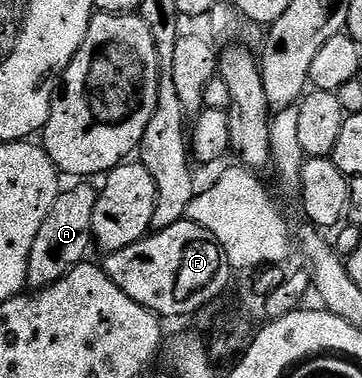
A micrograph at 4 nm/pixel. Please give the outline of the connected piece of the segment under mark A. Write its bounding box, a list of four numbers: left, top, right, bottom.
[27,181,98,289]

